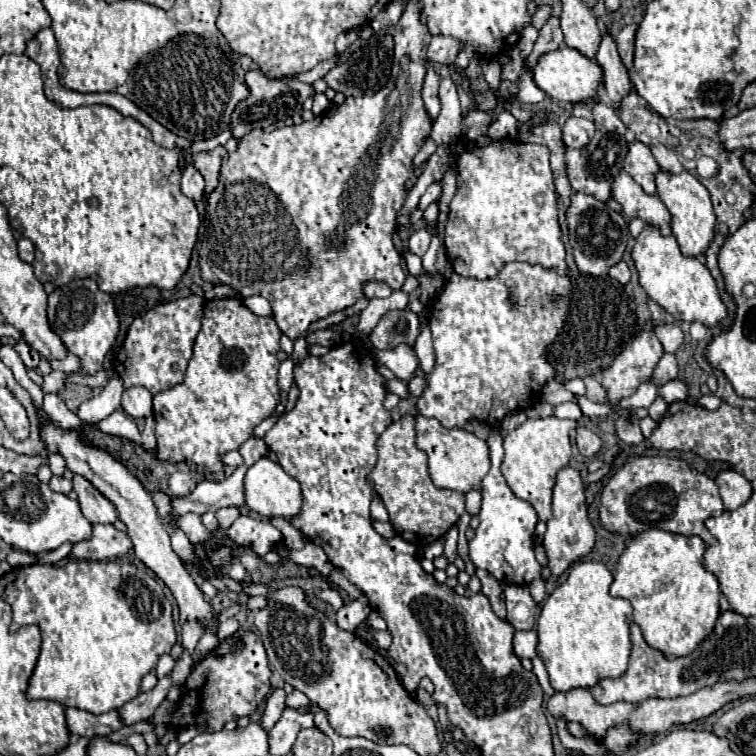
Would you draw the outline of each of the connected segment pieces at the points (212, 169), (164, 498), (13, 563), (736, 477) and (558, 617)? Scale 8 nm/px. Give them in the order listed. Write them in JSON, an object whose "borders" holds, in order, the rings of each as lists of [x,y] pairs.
{"borders":[[[[218,146],[212,151],[200,151],[194,155],[194,167],[204,175],[206,179],[206,195],[216,187],[218,183],[218,171],[223,156],[227,153],[223,146]]],[[[162,491],[154,493],[154,501],[156,501],[156,509],[158,509],[158,515],[160,517],[166,517],[170,513],[170,497]]],[[[12,550],[8,554],[6,561],[13,569],[15,569],[16,567],[34,565],[37,563],[37,559],[35,556],[20,550]]],[[[732,469],[720,471],[718,477],[716,477],[716,485],[720,487],[720,497],[724,501],[726,511],[732,511],[734,507],[740,507],[752,495],[750,481],[746,477],[742,477],[740,473],[732,471]]],[[[580,561],[574,563],[566,581],[558,585],[552,595],[542,605],[536,633],[538,633],[538,645],[536,653],[544,661],[550,683],[556,691],[570,691],[576,687],[592,687],[602,677],[620,677],[626,671],[628,657],[630,657],[630,635],[628,627],[632,621],[632,605],[622,597],[612,597],[610,591],[612,585],[612,573],[602,561]]]]}

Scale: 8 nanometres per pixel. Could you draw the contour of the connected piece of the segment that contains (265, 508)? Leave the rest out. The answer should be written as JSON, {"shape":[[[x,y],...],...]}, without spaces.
{"shape":[[[262,457],[246,471],[244,495],[246,495],[246,505],[264,519],[282,517],[284,521],[292,523],[292,519],[296,519],[302,513],[302,491],[298,481],[292,479],[278,463],[274,463],[268,457]]]}

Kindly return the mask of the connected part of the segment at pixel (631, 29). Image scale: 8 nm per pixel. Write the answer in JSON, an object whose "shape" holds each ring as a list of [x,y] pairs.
{"shape":[[[626,25],[616,37],[616,45],[618,45],[618,53],[620,53],[620,59],[624,63],[624,67],[630,71],[632,69],[632,57],[634,57],[634,33],[636,33],[636,25]]]}

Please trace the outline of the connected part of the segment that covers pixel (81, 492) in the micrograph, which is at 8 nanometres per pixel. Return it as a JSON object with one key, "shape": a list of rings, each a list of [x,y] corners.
{"shape":[[[74,475],[74,491],[78,495],[78,503],[82,507],[82,515],[92,523],[114,523],[118,519],[116,507],[100,495],[98,489],[92,487],[90,481],[86,481],[80,475]]]}

